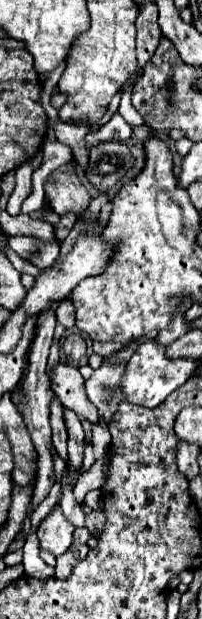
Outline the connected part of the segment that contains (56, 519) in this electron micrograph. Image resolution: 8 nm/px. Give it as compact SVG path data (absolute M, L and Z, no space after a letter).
M57 508L39 524L37 538L39 538L39 544L43 550L47 550L55 556L61 556L73 542L73 530L75 528L71 528L71 522L67 522L63 518L61 510Z

